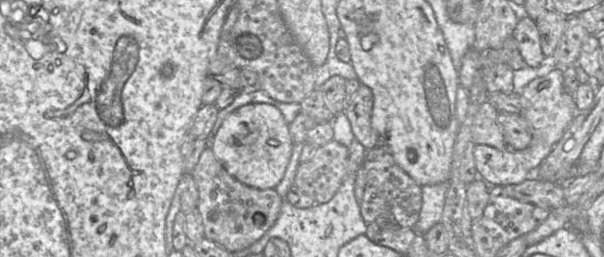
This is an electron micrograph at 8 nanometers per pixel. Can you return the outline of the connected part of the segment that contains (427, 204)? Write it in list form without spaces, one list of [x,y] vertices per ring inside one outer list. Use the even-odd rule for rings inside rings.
[[[449,182],[422,187],[422,207],[419,219],[413,231],[417,235],[425,234],[434,225],[440,223]]]

